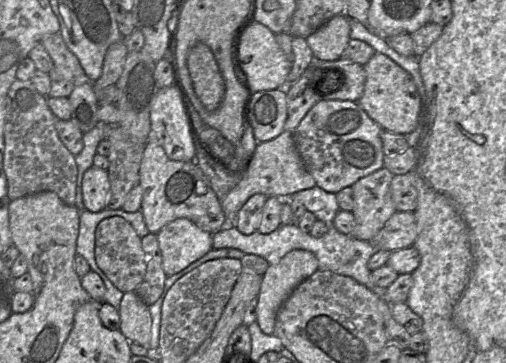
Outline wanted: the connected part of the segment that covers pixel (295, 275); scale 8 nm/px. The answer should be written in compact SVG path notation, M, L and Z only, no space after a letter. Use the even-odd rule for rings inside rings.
M307 250L288 252L277 264L271 264L262 276L257 297L256 322L267 335L273 335L282 305L305 279L319 270L316 256Z

